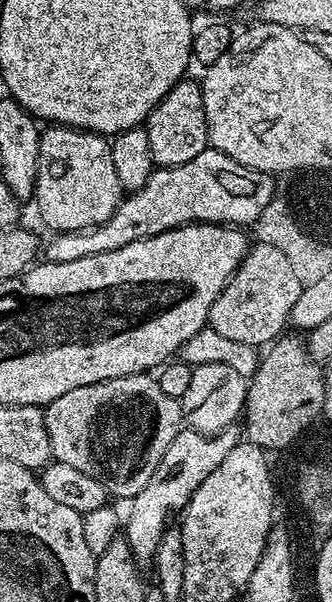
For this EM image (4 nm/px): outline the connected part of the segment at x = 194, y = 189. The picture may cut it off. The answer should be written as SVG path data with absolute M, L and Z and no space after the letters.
M207 146L203 152L196 154L196 158L192 158L192 162L171 168L155 167L148 182L129 193L112 218L100 227L88 228L85 232L51 235L51 240L44 244L45 259L51 264L76 262L76 258L120 250L120 246L128 246L128 242L164 234L185 224L253 225L275 199L274 180L271 173L240 166L240 162L232 162L228 154Z

